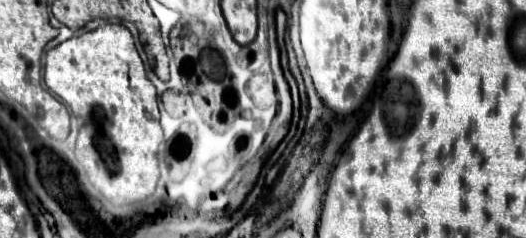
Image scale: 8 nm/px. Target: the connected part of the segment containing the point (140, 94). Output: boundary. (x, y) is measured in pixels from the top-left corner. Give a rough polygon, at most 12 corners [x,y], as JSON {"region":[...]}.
{"region":[[131,31],[45,53],[75,157],[115,205],[151,197],[163,139]]}

